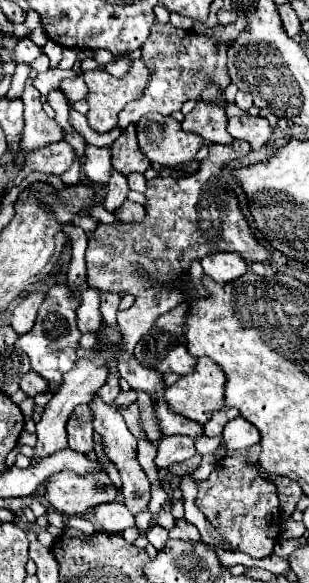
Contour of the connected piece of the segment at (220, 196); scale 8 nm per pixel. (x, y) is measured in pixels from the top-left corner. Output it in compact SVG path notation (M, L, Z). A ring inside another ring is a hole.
M234 141L230 145L208 145L208 149L208 157L200 161L200 167L194 175L178 179L154 177L146 181L148 189L144 193L144 221L114 221L110 225L98 223L94 231L86 233L88 285L100 293L124 291L136 299L128 311L122 311L118 315L118 327L122 333L122 343L118 349L120 361L130 361L134 345L154 325L154 321L184 301L184 293L180 289L168 289L168 285L178 281L178 277L190 269L190 261L218 251L236 251L246 259L246 263L268 261L268 251L256 241L254 233L250 231L244 215L240 213L236 195L228 191L224 183L208 183L208 179L212 179L226 161L242 159L250 151L250 145L246 141ZM138 271L148 273L158 283L166 283L166 287L154 289L150 285L144 285L146 281L134 279Z

